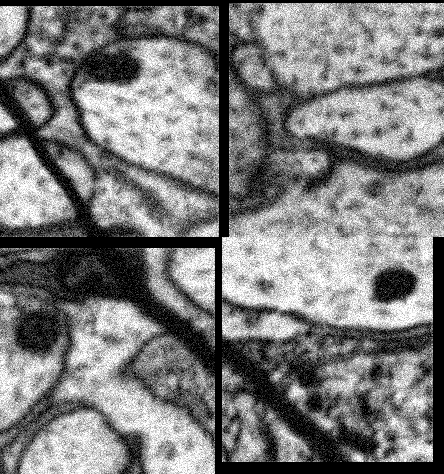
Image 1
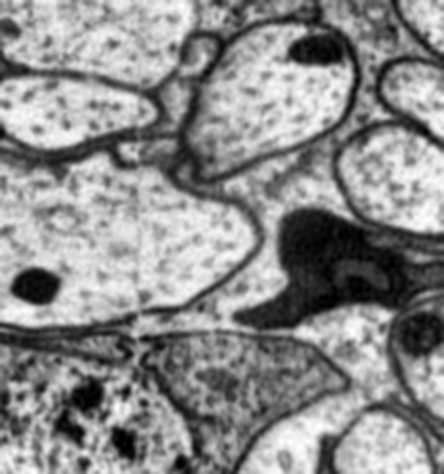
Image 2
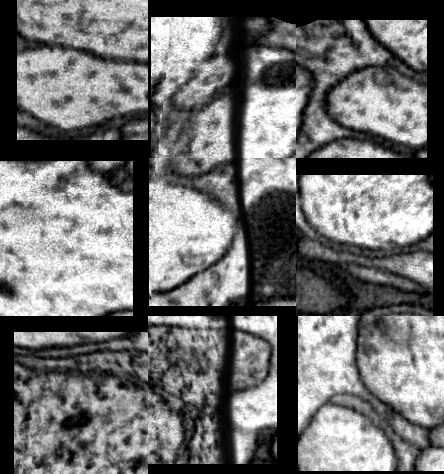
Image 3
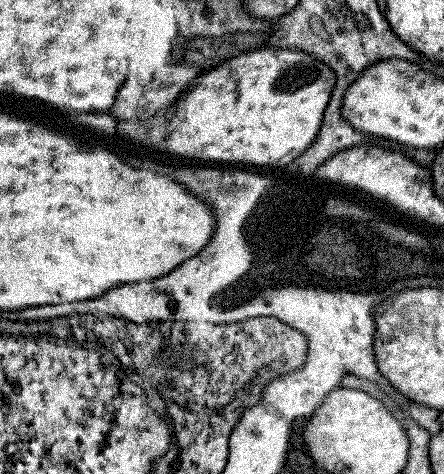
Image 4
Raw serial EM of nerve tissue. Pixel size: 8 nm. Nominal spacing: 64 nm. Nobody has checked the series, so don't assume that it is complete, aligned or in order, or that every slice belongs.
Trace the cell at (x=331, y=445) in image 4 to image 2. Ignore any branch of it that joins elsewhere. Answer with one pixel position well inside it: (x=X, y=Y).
(x=383, y=457)

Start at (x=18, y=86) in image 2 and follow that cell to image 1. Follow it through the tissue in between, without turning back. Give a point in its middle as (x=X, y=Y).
(x=399, y=121)

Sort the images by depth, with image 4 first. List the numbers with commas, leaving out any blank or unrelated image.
4, 3, 1, 2

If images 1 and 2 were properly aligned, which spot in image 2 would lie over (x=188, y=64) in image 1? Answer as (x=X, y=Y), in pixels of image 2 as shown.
(x=244, y=52)

